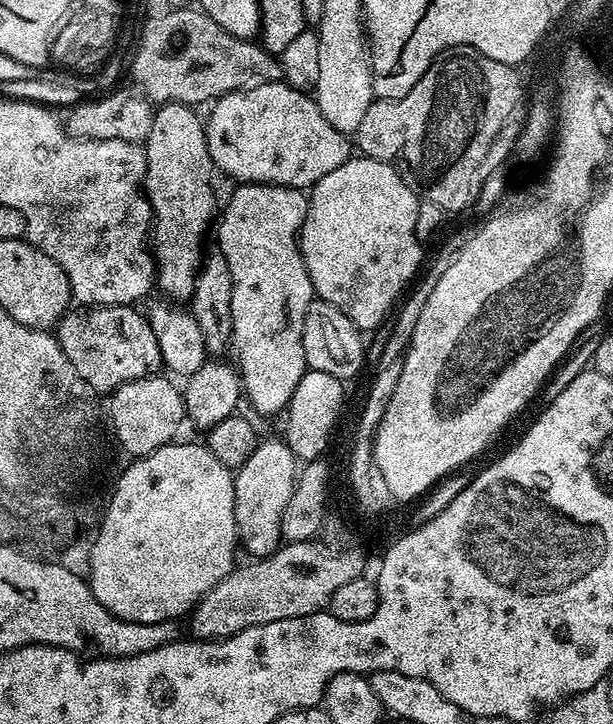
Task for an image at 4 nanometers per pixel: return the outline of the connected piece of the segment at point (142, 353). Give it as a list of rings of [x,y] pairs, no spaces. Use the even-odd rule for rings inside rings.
[[[123,304],[122,306],[106,306],[105,308],[98,308],[95,306],[76,306],[65,312],[64,317],[62,317],[59,324],[56,325],[54,335],[56,339],[60,341],[60,345],[66,354],[66,358],[70,358],[70,366],[74,366],[74,370],[78,370],[78,374],[87,384],[89,384],[89,386],[91,386],[93,393],[100,394],[100,392],[104,392],[104,394],[110,394],[118,386],[122,386],[134,378],[150,376],[161,371],[162,361],[158,340],[156,340],[154,336],[154,331],[151,329],[151,324],[148,321],[147,315],[145,315],[143,311],[140,313],[138,309],[139,307],[129,306],[127,304]]]

